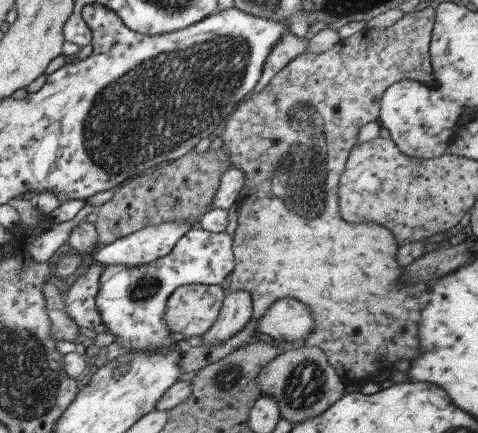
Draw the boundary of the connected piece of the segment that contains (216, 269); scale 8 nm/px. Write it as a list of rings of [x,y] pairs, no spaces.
[[[191,228],[187,235],[176,244],[171,255],[160,258],[152,263],[138,267],[126,267],[123,265],[107,265],[101,275],[100,289],[96,296],[96,305],[102,316],[102,324],[107,332],[113,334],[114,341],[120,346],[128,348],[128,352],[157,353],[162,349],[177,347],[180,338],[166,323],[168,314],[168,300],[173,292],[183,285],[220,285],[225,276],[233,268],[233,256],[231,255],[231,240],[225,232],[210,233],[201,228]]]

